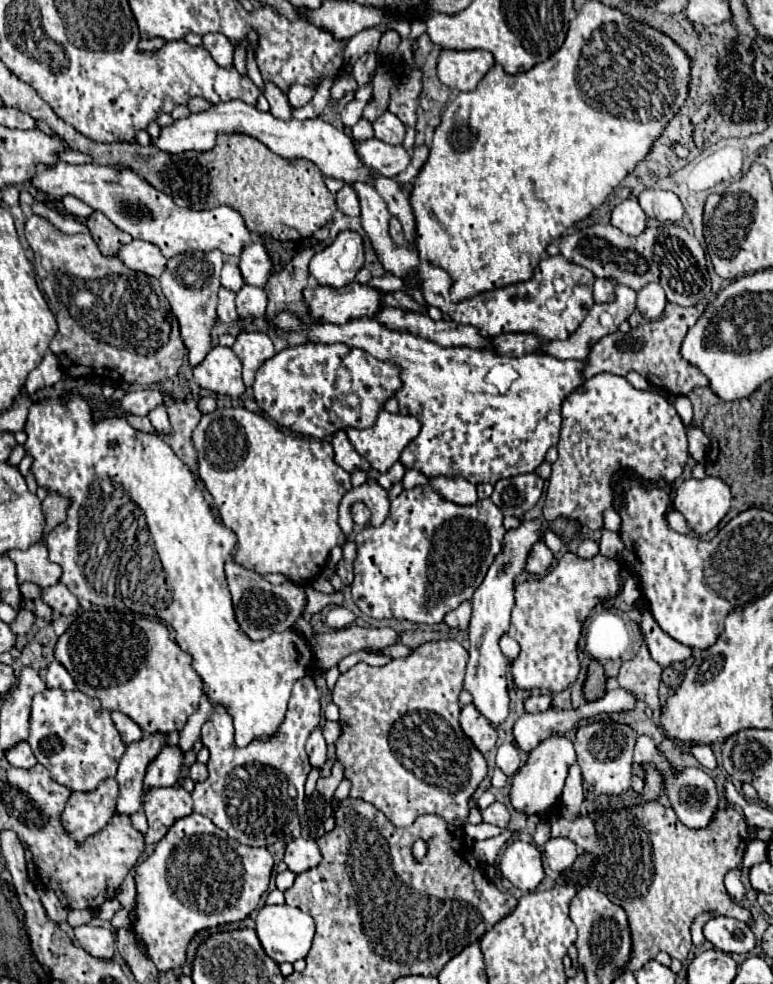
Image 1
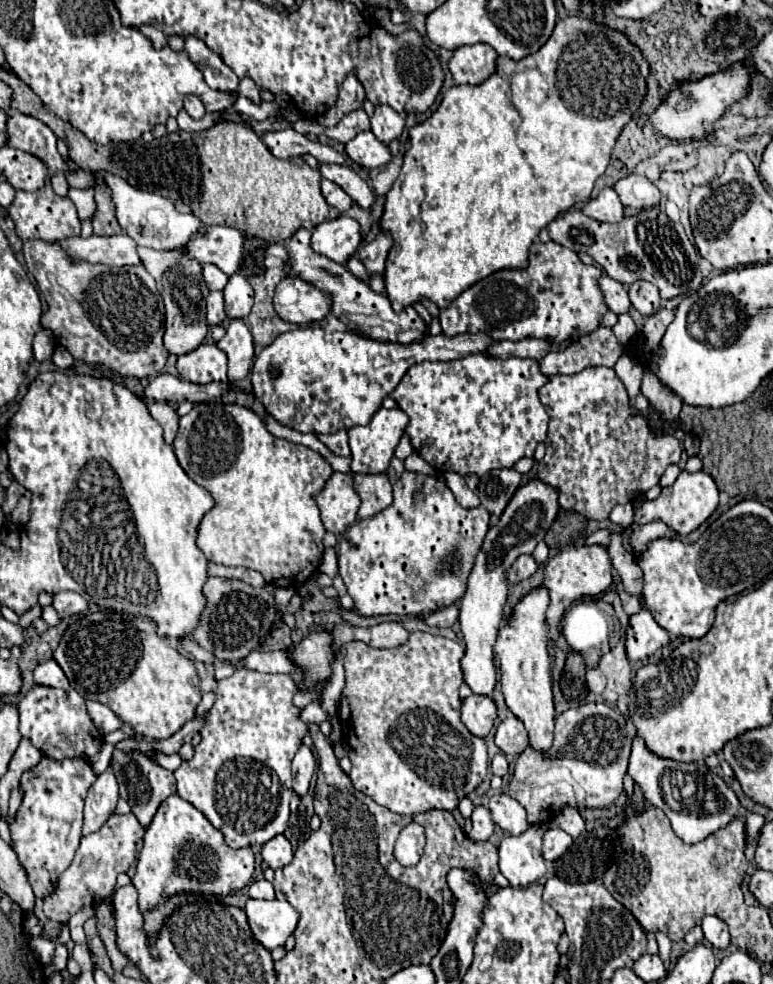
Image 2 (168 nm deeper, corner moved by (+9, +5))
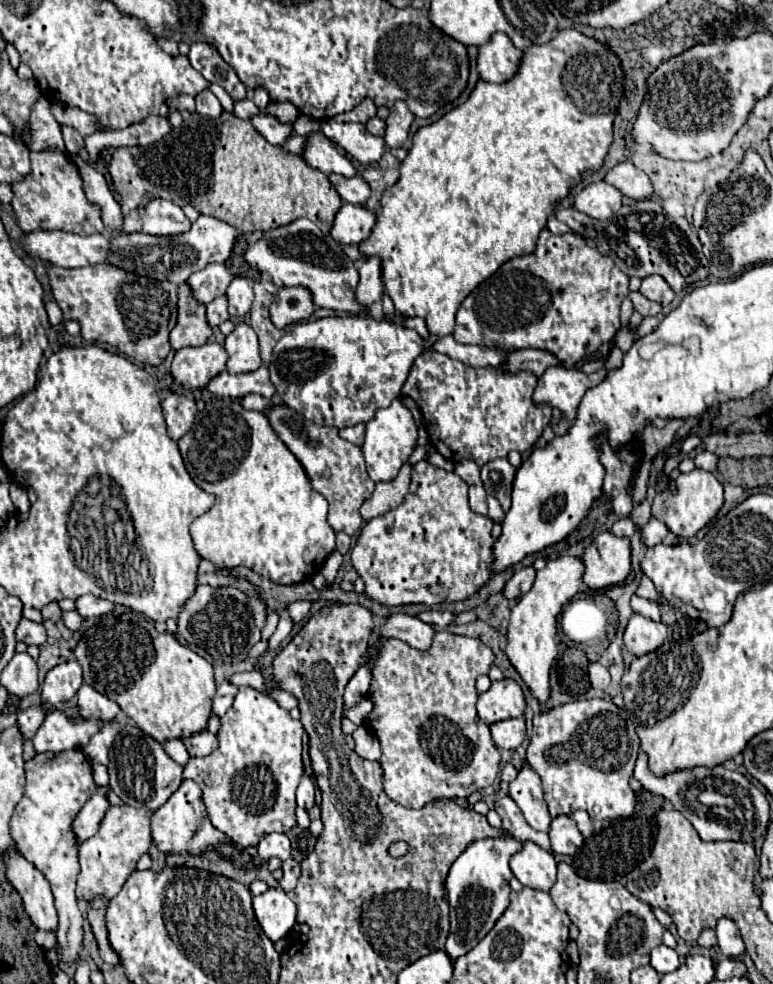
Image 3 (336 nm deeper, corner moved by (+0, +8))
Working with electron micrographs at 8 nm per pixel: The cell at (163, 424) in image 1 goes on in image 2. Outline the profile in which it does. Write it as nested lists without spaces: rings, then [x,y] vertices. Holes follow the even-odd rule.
[[[149,403],[149,413],[151,417],[163,427],[163,433],[165,433],[165,443],[173,443],[175,435],[177,435],[177,427],[179,427],[179,415],[177,411],[167,405],[167,403]]]

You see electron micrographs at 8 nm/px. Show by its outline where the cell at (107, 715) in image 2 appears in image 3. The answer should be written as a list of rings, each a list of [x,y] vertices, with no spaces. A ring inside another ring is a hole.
[[[86,684],[78,690],[78,706],[86,720],[110,722],[120,714],[120,706],[114,700],[98,694],[92,686]]]

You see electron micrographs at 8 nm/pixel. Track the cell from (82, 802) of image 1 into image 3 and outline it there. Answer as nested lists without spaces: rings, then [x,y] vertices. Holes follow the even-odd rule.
[[[80,748],[64,750],[58,754],[36,754],[26,762],[26,792],[18,802],[12,820],[10,836],[18,850],[30,860],[50,882],[56,910],[58,910],[58,948],[64,960],[78,960],[82,946],[82,914],[76,906],[76,876],[78,868],[78,840],[72,830],[74,816],[82,810],[82,804],[94,794],[96,784],[92,780],[92,766]]]

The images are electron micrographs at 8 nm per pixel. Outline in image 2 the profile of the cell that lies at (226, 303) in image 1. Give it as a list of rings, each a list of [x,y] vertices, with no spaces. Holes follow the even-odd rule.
[[[211,291],[207,297],[207,323],[221,325],[225,321],[225,307],[223,307],[223,293],[221,291]]]

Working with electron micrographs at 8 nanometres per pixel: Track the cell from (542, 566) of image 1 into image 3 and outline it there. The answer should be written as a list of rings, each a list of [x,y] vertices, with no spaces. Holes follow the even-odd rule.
[[[524,566],[522,570],[516,570],[514,576],[506,582],[504,586],[504,596],[506,598],[520,598],[522,594],[526,594],[536,578],[536,570],[532,566]]]

